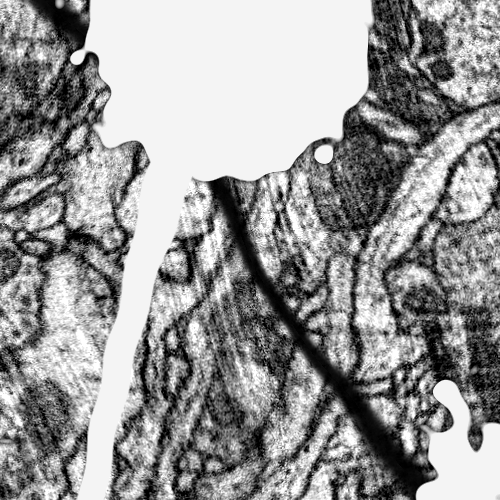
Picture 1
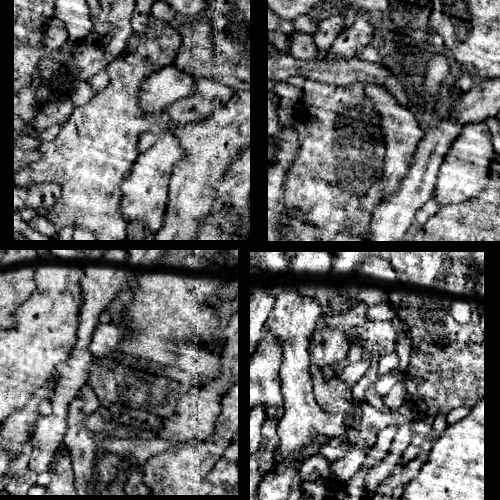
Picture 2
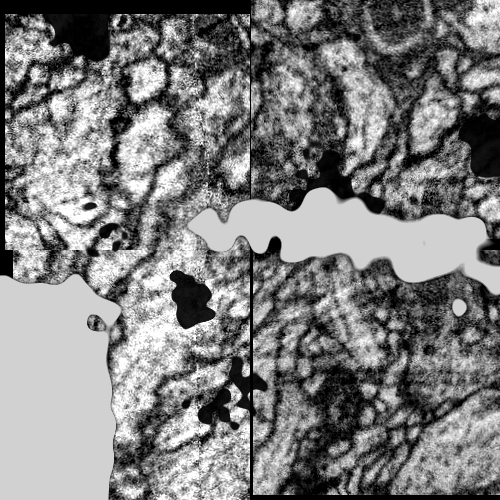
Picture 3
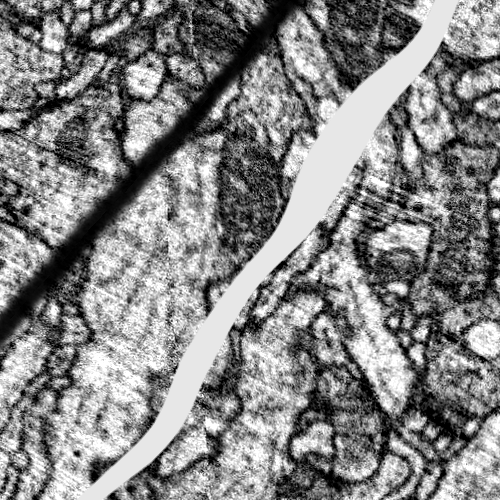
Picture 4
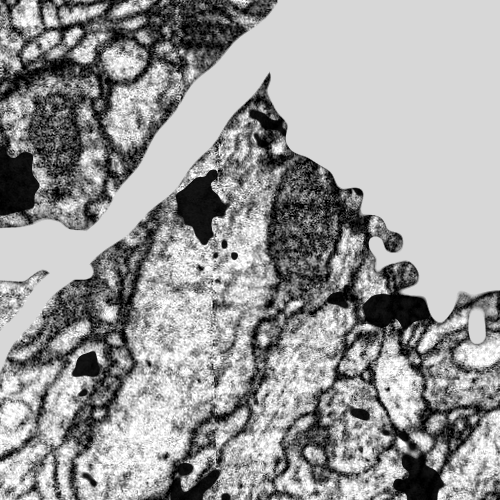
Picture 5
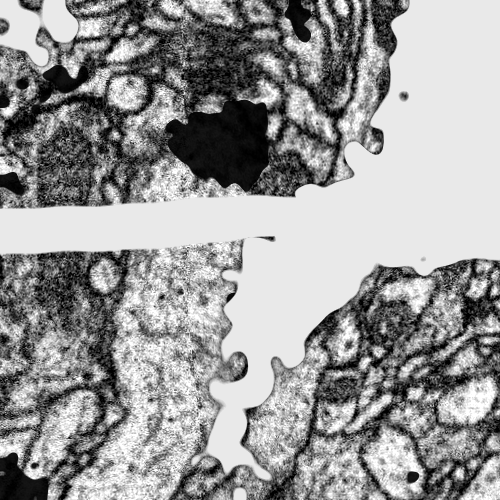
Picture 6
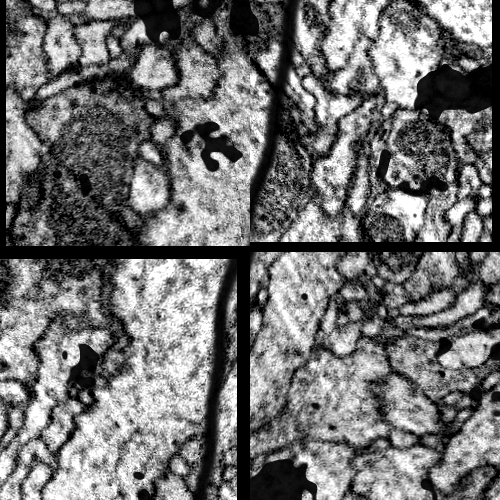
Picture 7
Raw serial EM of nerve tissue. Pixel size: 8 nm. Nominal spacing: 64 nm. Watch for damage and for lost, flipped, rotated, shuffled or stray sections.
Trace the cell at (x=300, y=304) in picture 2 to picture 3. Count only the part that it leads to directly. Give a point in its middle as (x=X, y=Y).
(x=297, y=413)

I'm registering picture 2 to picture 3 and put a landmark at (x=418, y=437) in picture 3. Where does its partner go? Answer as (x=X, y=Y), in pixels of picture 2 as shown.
(x=434, y=441)

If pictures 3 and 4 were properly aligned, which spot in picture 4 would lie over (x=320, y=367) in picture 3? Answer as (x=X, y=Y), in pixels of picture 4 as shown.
(x=331, y=384)

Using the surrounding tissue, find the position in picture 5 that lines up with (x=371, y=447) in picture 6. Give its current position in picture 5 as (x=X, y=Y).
(x=390, y=386)

